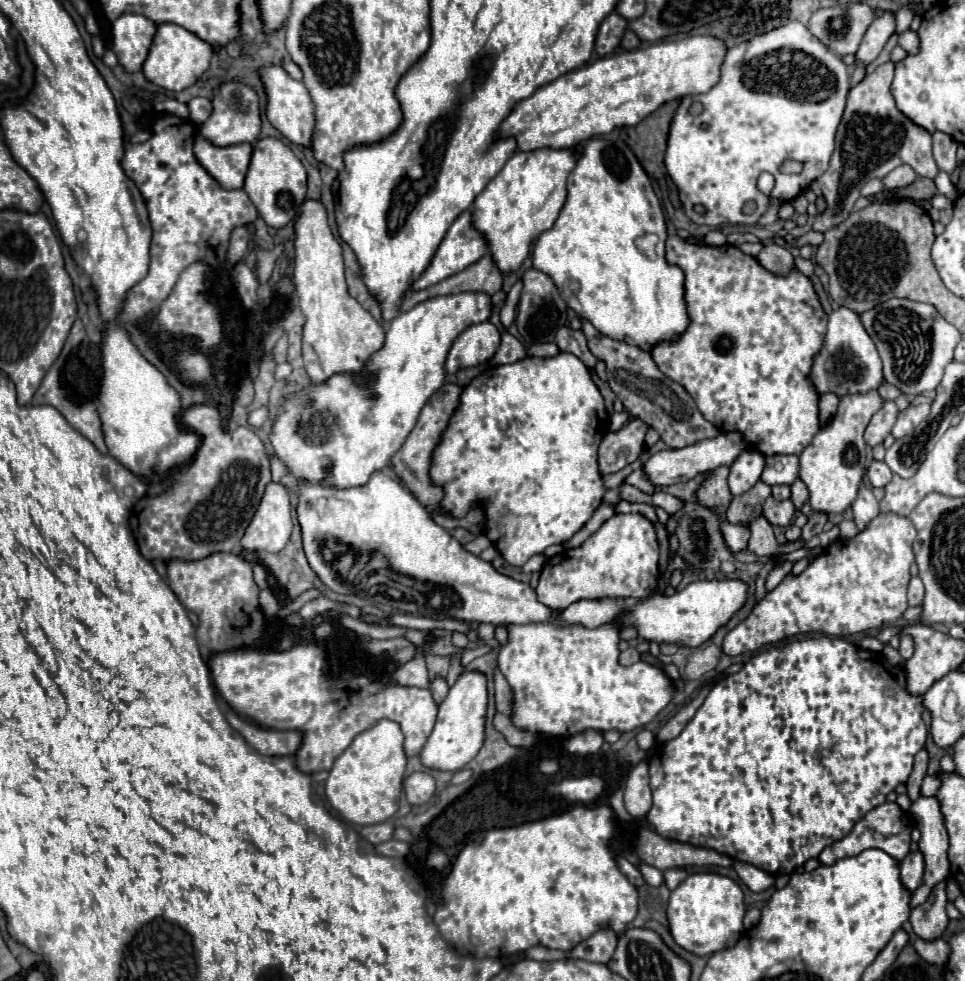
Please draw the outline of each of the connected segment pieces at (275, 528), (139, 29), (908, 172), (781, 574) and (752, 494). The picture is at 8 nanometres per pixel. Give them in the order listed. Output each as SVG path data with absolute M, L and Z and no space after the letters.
M270 481L264 497L244 533L242 547L246 551L270 551L284 549L292 533L290 493L282 483Z
M124 13L112 23L112 49L126 71L142 69L154 33L156 23L136 13Z
M900 165L894 171L890 171L882 179L882 183L884 183L886 191L894 191L894 189L900 189L900 187L908 187L914 179L916 179L916 171L912 171L912 167L908 167L908 165Z
M784 561L782 565L778 565L778 567L774 567L772 571L770 571L770 575L768 575L768 579L766 579L766 589L768 591L772 591L788 573L790 573L790 569L792 569L792 563L790 561Z
M758 481L750 491L746 491L744 495L738 495L732 499L730 507L728 507L728 521L732 525L736 523L752 523L756 517L762 515L762 505L766 501L766 497L770 495L770 487L762 481Z

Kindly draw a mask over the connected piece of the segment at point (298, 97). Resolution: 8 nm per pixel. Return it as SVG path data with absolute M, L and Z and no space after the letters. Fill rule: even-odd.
M268 67L262 71L262 81L266 85L268 93L268 107L266 107L266 117L268 121L294 145L312 147L312 135L314 135L314 125L316 125L316 115L314 115L314 101L304 87L302 81L292 79L282 67Z

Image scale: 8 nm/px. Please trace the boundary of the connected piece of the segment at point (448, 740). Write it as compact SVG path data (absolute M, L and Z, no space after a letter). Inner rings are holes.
M462 673L458 681L450 687L448 697L438 707L434 731L430 733L428 741L420 751L422 765L436 771L460 771L468 761L472 761L484 741L486 705L486 677L482 673Z

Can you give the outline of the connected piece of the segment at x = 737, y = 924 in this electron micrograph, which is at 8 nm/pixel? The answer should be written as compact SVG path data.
M692 873L672 893L668 903L668 923L674 941L694 953L712 955L716 951L732 947L744 933L744 893L736 881L718 873Z

